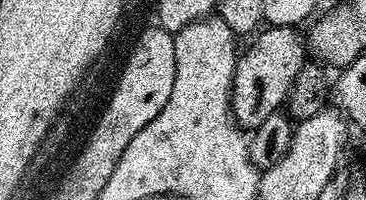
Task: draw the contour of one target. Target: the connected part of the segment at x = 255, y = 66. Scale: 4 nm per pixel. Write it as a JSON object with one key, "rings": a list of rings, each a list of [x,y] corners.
{"rings":[[[291,25],[261,28],[253,38],[254,43],[237,56],[232,80],[232,114],[241,128],[254,131],[262,125],[262,119],[287,102],[288,93],[306,62],[306,37],[300,31]]]}

